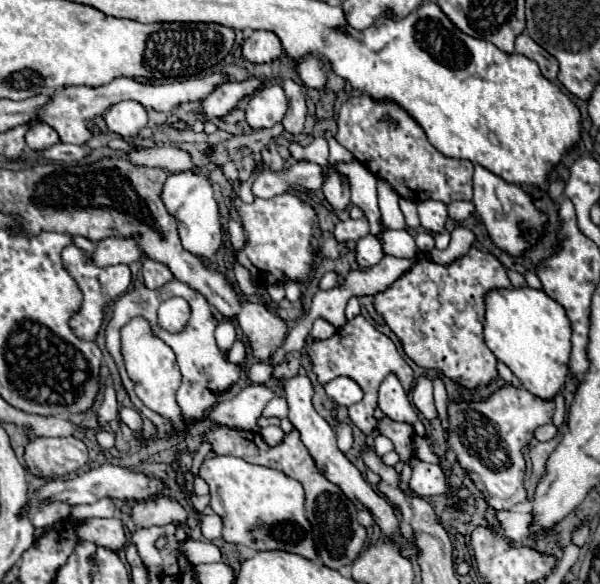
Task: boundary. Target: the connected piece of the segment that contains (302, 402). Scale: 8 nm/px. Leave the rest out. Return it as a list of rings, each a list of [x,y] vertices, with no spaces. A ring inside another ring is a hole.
[[[296,375],[292,379],[278,379],[284,387],[284,393],[286,393],[286,401],[288,401],[288,407],[290,407],[290,413],[288,413],[288,419],[290,423],[294,425],[294,429],[300,433],[300,439],[302,443],[306,445],[306,449],[310,451],[316,467],[322,471],[322,475],[326,475],[326,479],[330,479],[334,485],[338,485],[344,495],[348,499],[352,499],[352,503],[358,507],[358,509],[368,509],[372,515],[374,515],[374,521],[380,525],[382,533],[386,537],[390,537],[392,541],[396,543],[402,543],[402,535],[398,531],[398,515],[396,511],[392,509],[392,505],[382,497],[378,495],[368,483],[366,479],[360,475],[360,471],[344,457],[344,453],[336,447],[336,433],[332,431],[332,427],[316,413],[314,405],[312,405],[312,383],[306,375]]]

